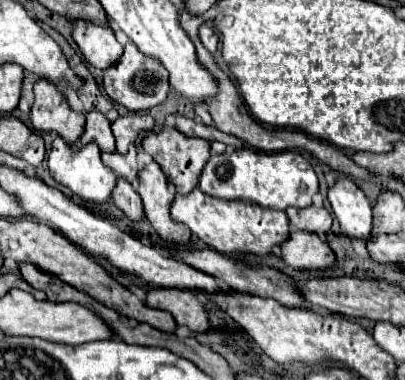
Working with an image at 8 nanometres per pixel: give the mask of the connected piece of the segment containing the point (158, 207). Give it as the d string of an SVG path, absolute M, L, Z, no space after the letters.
M156 162L144 166L144 170L140 172L138 194L144 202L146 218L150 220L150 224L158 232L158 236L164 242L188 246L192 234L188 232L188 228L172 222L172 218L170 218L170 206L174 202L176 190L174 190L172 182L168 182L168 178L160 172L160 166Z

